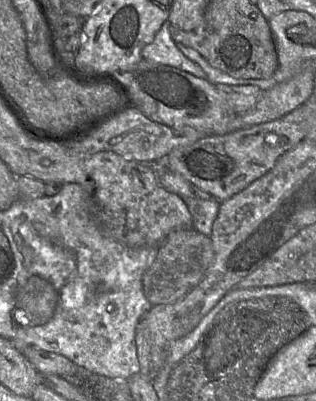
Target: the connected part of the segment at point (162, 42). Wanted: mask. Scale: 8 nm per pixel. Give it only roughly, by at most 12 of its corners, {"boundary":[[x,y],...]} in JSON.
{"boundary":[[169,19],[143,59],[172,66],[207,79],[203,69],[187,58],[170,34]]}

